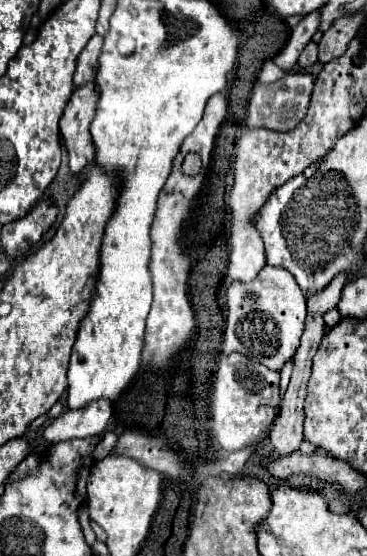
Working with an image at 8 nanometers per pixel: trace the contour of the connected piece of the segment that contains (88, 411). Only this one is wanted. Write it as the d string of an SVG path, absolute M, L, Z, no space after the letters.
M89 402L81 410L67 410L55 418L43 432L47 442L63 442L71 438L89 438L101 434L113 416L111 402Z

